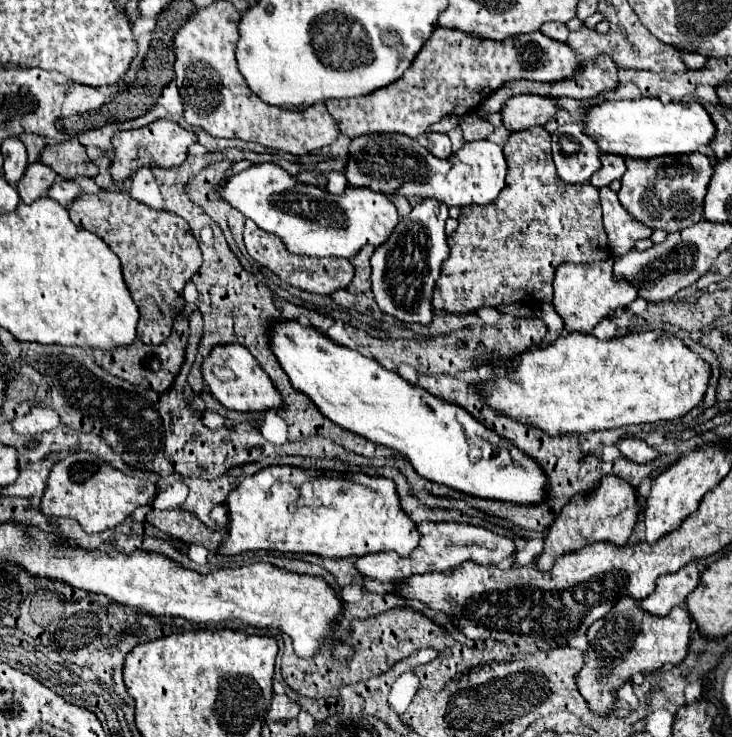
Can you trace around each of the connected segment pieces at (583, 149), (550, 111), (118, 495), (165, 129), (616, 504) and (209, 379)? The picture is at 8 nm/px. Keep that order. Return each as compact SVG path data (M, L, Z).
M564 124L552 132L552 160L564 182L588 182L600 168L600 148L584 132L584 124Z
M520 94L506 100L502 106L504 126L512 132L526 130L530 126L542 126L560 110L558 102L550 96L536 94Z
M76 452L54 464L40 508L48 516L74 518L88 534L98 534L126 522L138 506L152 504L156 494L158 488L154 484L148 482L144 486L144 480L116 470L92 452Z
M156 120L148 126L142 126L138 130L122 130L112 136L114 146L114 164L112 164L112 176L116 180L126 180L130 174L134 174L140 166L160 166L160 168L172 168L180 166L188 156L188 146L196 142L196 134L190 130L184 130L180 124L172 120Z
M602 476L594 492L578 494L574 500L570 500L560 516L552 522L546 538L544 538L544 550L538 556L538 568L542 572L550 570L560 554L576 552L592 542L612 542L616 546L628 544L634 526L640 518L640 502L636 496L636 490L618 476Z
M220 344L210 350L210 354L202 362L202 378L210 390L210 394L228 410L236 412L260 412L270 408L282 408L282 398L274 384L270 384L266 372L258 366L254 356L238 344Z

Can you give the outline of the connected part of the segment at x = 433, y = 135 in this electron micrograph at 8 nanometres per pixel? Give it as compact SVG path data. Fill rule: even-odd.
M428 132L428 152L434 152L436 158L446 158L452 152L452 144L450 138L446 134L438 134L438 132Z

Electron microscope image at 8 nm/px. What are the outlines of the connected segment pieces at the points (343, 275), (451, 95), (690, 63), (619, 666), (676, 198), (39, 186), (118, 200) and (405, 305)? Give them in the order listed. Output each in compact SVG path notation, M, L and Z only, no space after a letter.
M246 220L246 228L244 228L244 244L248 254L262 266L270 268L274 274L278 274L284 282L306 290L306 292L314 292L314 294L332 294L340 288L346 288L352 280L352 264L350 260L342 260L342 258L310 258L310 256L290 256L290 252L286 252L286 248L282 248L282 242L276 236L270 236L268 232L262 232L252 220Z
M438 26L432 30L402 78L372 94L350 100L326 100L324 104L336 120L340 134L348 138L386 132L418 138L444 116L464 116L474 112L490 92L508 80L564 80L574 74L578 64L580 60L568 44L552 40L542 32L518 34L506 40L486 40Z
M681 51L680 54L683 62L691 69L702 68L707 60L706 57L694 52Z
M624 596L618 604L588 628L588 662L578 674L580 694L598 714L612 710L616 688L628 682L638 672L654 672L664 664L680 664L688 654L692 616L686 608L674 606L666 616L652 616L642 610L636 600Z
M692 152L690 156L662 156L654 160L628 158L618 198L622 200L622 206L642 224L654 230L662 228L676 232L690 224L698 224L704 218L704 196L712 174L712 162L702 152Z
M42 162L28 164L22 180L16 186L18 188L18 194L20 194L20 200L24 204L32 204L40 196L46 196L48 190L50 190L50 186L54 184L54 178L56 176L58 174L50 166L42 164Z
M108 190L80 194L68 206L68 214L78 228L86 228L100 236L120 258L124 282L140 310L138 338L146 344L162 344L170 336L174 316L178 316L184 308L184 284L202 264L198 242L194 240L188 224L172 212L154 210L124 192Z
M424 198L412 212L400 218L392 236L374 250L372 264L372 292L382 312L400 322L428 324L432 320L432 290L440 276L440 266L448 258L444 222L448 206L436 198Z

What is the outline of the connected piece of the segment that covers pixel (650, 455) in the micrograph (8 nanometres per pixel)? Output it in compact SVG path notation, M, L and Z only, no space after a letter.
M620 440L618 442L618 450L628 458L628 460L634 460L634 462L654 462L660 452L656 448L652 448L650 444L646 444L644 440Z

